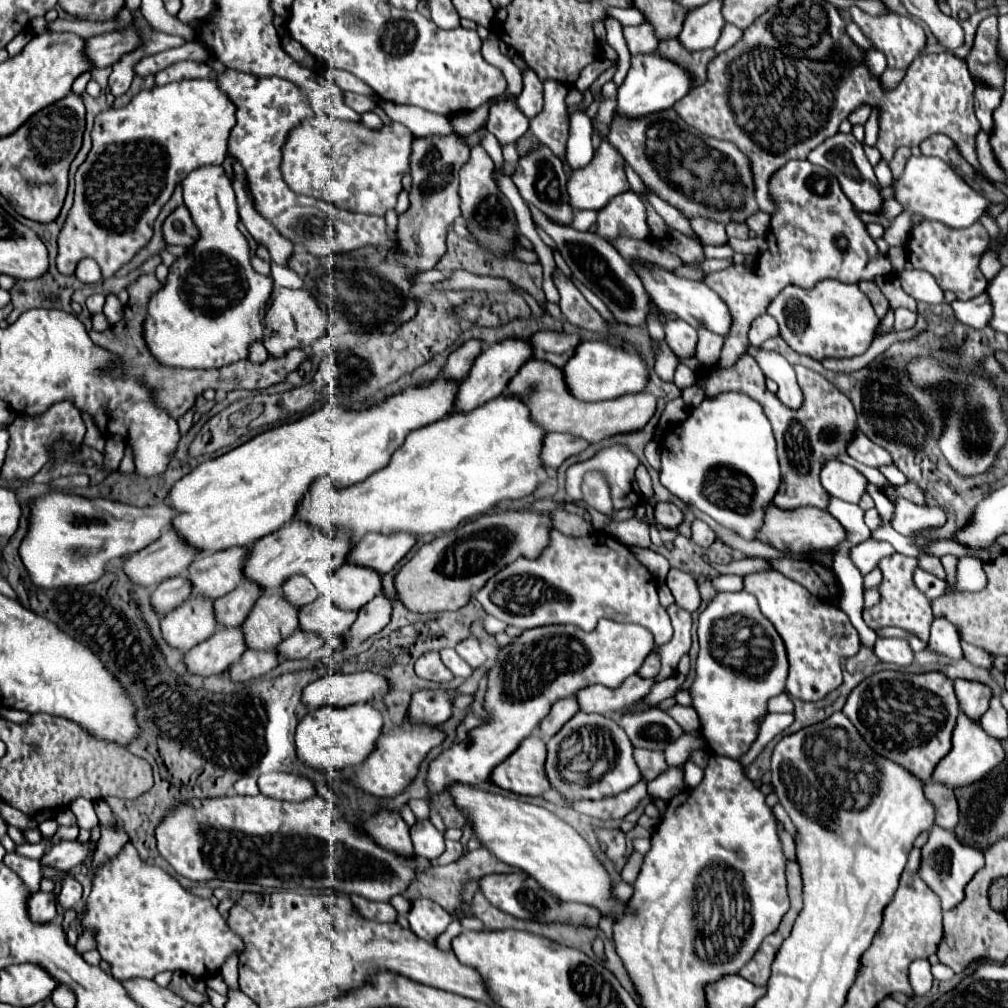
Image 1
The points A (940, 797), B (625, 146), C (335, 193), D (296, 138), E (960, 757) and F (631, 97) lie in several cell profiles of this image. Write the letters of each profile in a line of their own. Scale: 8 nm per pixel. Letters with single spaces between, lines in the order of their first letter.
A
B
C D
E
F

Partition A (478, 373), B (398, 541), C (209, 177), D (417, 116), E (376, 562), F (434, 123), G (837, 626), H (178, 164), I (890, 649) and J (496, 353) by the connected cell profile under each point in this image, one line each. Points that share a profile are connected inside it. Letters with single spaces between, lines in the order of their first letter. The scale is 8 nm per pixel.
A J
B E
C
D F
G
H
I

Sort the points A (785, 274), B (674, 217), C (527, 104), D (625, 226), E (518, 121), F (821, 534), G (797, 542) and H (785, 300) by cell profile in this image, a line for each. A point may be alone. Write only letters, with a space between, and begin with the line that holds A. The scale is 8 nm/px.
A
B
C
D
E
F G
H

